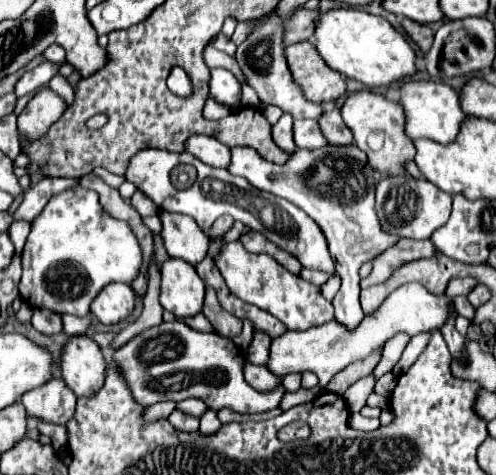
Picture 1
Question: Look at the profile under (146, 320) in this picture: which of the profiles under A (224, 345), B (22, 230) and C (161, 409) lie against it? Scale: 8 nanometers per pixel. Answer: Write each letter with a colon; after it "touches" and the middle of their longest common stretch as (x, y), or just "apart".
A: touches (137, 334)
B: apart
C: apart

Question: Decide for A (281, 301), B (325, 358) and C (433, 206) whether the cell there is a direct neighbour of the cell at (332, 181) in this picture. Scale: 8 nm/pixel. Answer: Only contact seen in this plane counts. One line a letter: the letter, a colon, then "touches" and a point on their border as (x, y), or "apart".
A: touches (333, 309)
B: touches (346, 325)
C: touches (378, 219)

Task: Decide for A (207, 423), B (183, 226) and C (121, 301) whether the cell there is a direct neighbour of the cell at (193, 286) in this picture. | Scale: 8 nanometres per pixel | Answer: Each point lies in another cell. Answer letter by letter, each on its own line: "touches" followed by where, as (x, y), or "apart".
A: apart
B: touches (184, 260)
C: apart

